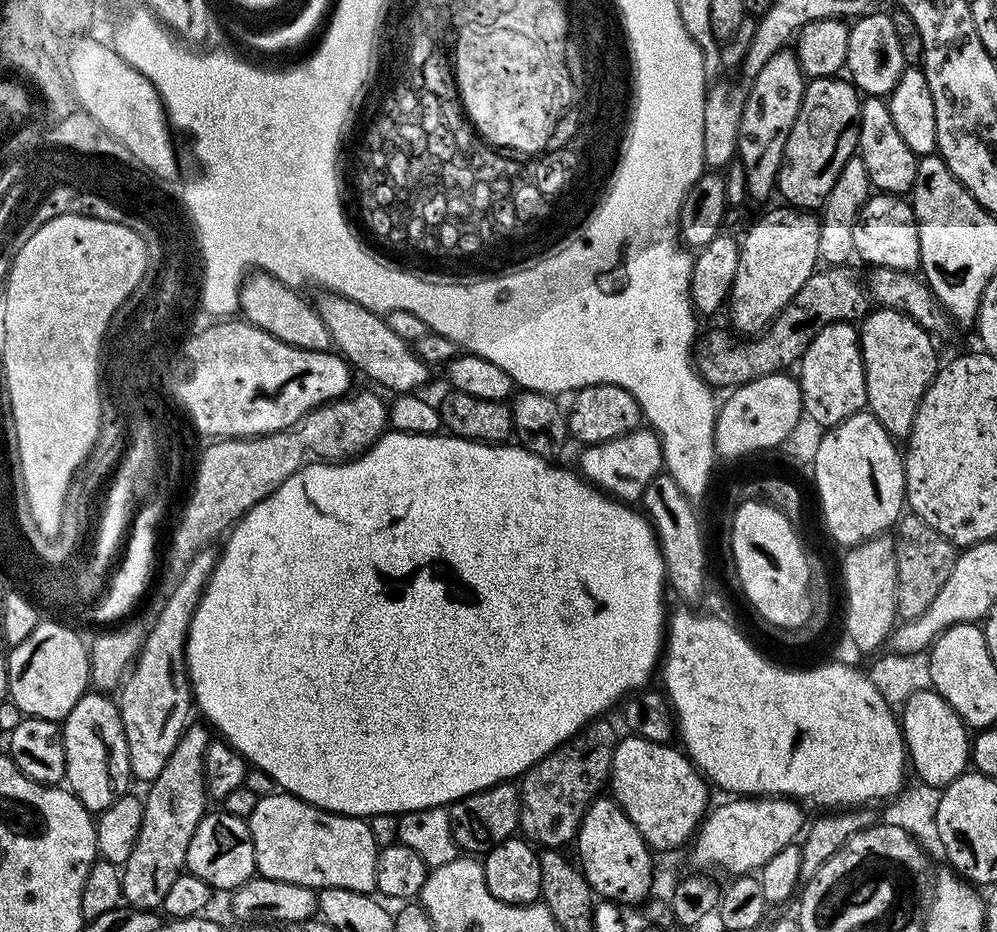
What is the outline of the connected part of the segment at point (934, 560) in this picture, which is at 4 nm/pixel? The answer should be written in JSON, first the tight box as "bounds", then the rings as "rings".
{"bounds":[894,514,958,621],"rings":[[[911,514],[901,515],[894,525],[896,541],[896,562],[898,568],[898,586],[896,587],[896,614],[901,621],[918,618],[918,614],[926,611],[926,606],[934,602],[934,597],[942,586],[946,586],[946,578],[950,578],[950,570],[954,570],[954,562],[958,555],[957,545],[951,544],[934,526],[922,522],[922,518]]]}

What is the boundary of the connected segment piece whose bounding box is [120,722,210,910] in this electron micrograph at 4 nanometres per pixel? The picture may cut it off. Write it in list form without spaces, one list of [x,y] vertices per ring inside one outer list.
[[[189,723],[180,736],[178,746],[174,746],[174,754],[170,754],[170,759],[166,761],[162,774],[158,774],[158,778],[154,778],[147,785],[148,797],[143,797],[142,800],[142,826],[138,830],[134,850],[130,850],[130,858],[126,858],[120,874],[123,903],[129,908],[159,909],[166,898],[166,890],[170,890],[170,885],[174,883],[174,878],[178,878],[180,873],[185,871],[186,850],[190,850],[190,838],[194,838],[194,830],[198,830],[198,822],[205,816],[209,807],[207,804],[210,804],[210,797],[204,786],[204,755],[210,732],[203,723],[200,724]]]

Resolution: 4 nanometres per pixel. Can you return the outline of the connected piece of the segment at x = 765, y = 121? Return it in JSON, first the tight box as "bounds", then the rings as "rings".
{"bounds":[736,50,806,200],"rings":[[[785,50],[774,54],[774,58],[758,70],[758,78],[747,85],[748,97],[742,110],[742,122],[738,126],[736,151],[744,167],[747,195],[752,200],[764,200],[773,195],[786,138],[790,138],[794,118],[798,118],[798,110],[802,106],[805,83],[806,77],[795,51]]]}

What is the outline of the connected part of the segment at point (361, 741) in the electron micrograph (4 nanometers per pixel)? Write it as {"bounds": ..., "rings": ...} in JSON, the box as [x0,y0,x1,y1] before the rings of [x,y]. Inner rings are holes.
{"bounds":[184,430,666,818],"rings":[[[395,430],[385,431],[376,441],[376,445],[354,460],[346,460],[339,464],[305,464],[293,476],[286,478],[286,482],[278,486],[273,496],[258,502],[236,521],[223,541],[224,553],[219,553],[212,577],[204,587],[198,606],[192,612],[188,641],[184,643],[184,663],[198,712],[200,708],[201,714],[205,716],[203,719],[213,729],[216,727],[220,731],[217,732],[219,739],[226,741],[238,754],[242,754],[251,767],[270,774],[277,789],[287,792],[290,796],[297,796],[299,800],[305,800],[307,804],[313,804],[316,808],[324,808],[327,812],[341,812],[343,816],[371,818],[382,814],[403,814],[427,808],[443,808],[451,806],[455,800],[492,788],[495,784],[512,782],[523,777],[524,773],[533,768],[543,756],[550,754],[559,744],[564,744],[577,732],[581,732],[590,721],[603,717],[607,708],[612,708],[617,703],[616,708],[633,690],[643,689],[647,685],[644,683],[651,678],[652,671],[655,668],[657,671],[662,660],[662,649],[666,644],[664,555],[660,552],[660,541],[656,539],[651,520],[643,511],[636,509],[635,512],[632,509],[635,507],[609,496],[607,492],[601,492],[596,485],[588,483],[583,476],[573,469],[572,473],[568,468],[571,467],[544,459],[512,442],[479,444],[476,440],[464,440],[451,434],[419,436]]]}

